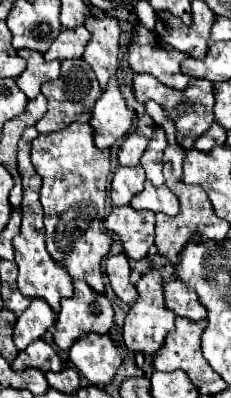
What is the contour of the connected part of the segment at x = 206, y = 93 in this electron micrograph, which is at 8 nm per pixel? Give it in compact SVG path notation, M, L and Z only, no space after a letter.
M135 74L135 78L133 78L133 94L135 94L137 102L155 100L157 104L161 104L169 112L169 116L171 116L171 120L175 124L177 144L183 146L185 150L193 148L195 140L205 130L209 130L209 126L213 122L213 102L215 102L213 86L211 86L211 82L205 82L201 78L193 80L185 90L173 90L173 88L167 88L165 84L157 82L157 78L153 78L149 74Z

